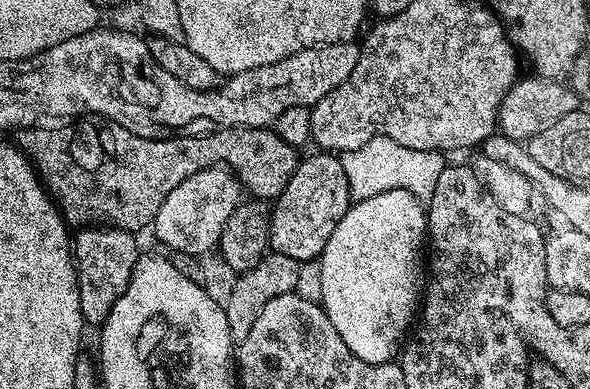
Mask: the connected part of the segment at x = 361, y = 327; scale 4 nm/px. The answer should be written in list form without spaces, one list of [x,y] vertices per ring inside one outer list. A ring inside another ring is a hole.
[[[388,190],[384,194],[376,194],[372,198],[364,198],[351,203],[344,218],[340,218],[340,222],[336,222],[336,230],[332,230],[332,238],[328,238],[322,255],[317,261],[320,266],[320,294],[322,295],[320,303],[328,314],[332,326],[336,326],[336,334],[340,334],[340,338],[344,338],[344,346],[348,346],[348,350],[352,350],[352,354],[356,354],[356,358],[369,364],[388,364],[399,355],[400,349],[415,323],[416,313],[420,308],[420,297],[424,292],[424,245],[427,240],[426,208],[423,201],[408,194],[408,190]]]

